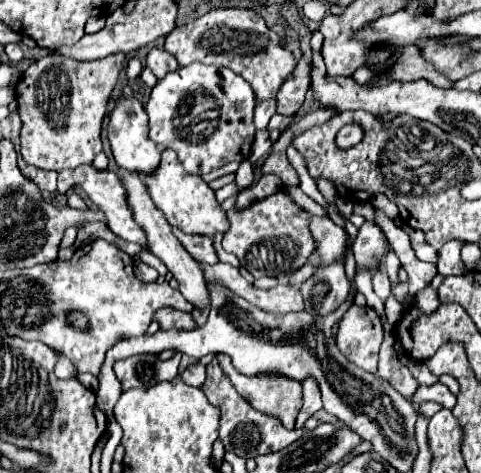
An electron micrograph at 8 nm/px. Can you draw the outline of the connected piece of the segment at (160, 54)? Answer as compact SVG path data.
M150 49L146 61L148 61L148 67L152 69L152 73L156 75L156 79L164 79L166 73L178 69L178 61L160 49Z

